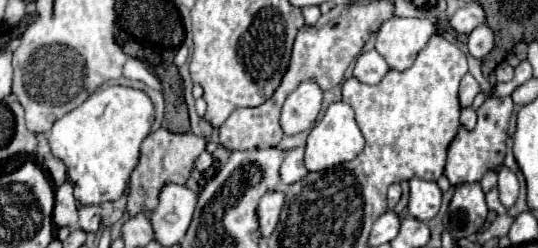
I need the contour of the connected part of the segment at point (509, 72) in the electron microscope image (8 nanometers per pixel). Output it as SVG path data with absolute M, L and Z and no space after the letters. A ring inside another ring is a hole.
M504 61L504 63L500 63L500 65L496 67L496 83L510 81L512 77L514 77L514 69L512 69L512 65L508 65L506 61Z

